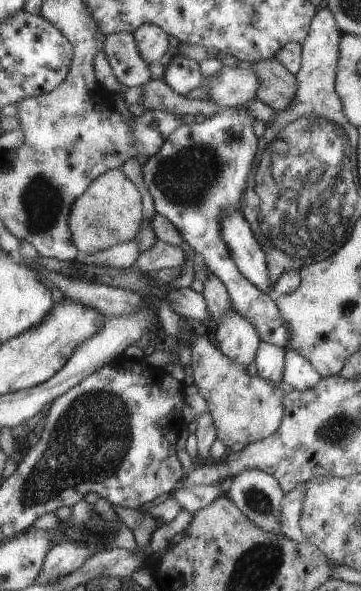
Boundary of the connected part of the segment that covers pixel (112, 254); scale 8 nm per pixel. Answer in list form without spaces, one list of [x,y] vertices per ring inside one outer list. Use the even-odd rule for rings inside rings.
[[[133,239],[109,248],[109,250],[97,252],[97,254],[80,253],[76,261],[81,264],[97,264],[103,268],[130,269],[135,266],[140,253],[139,244],[136,239]]]

